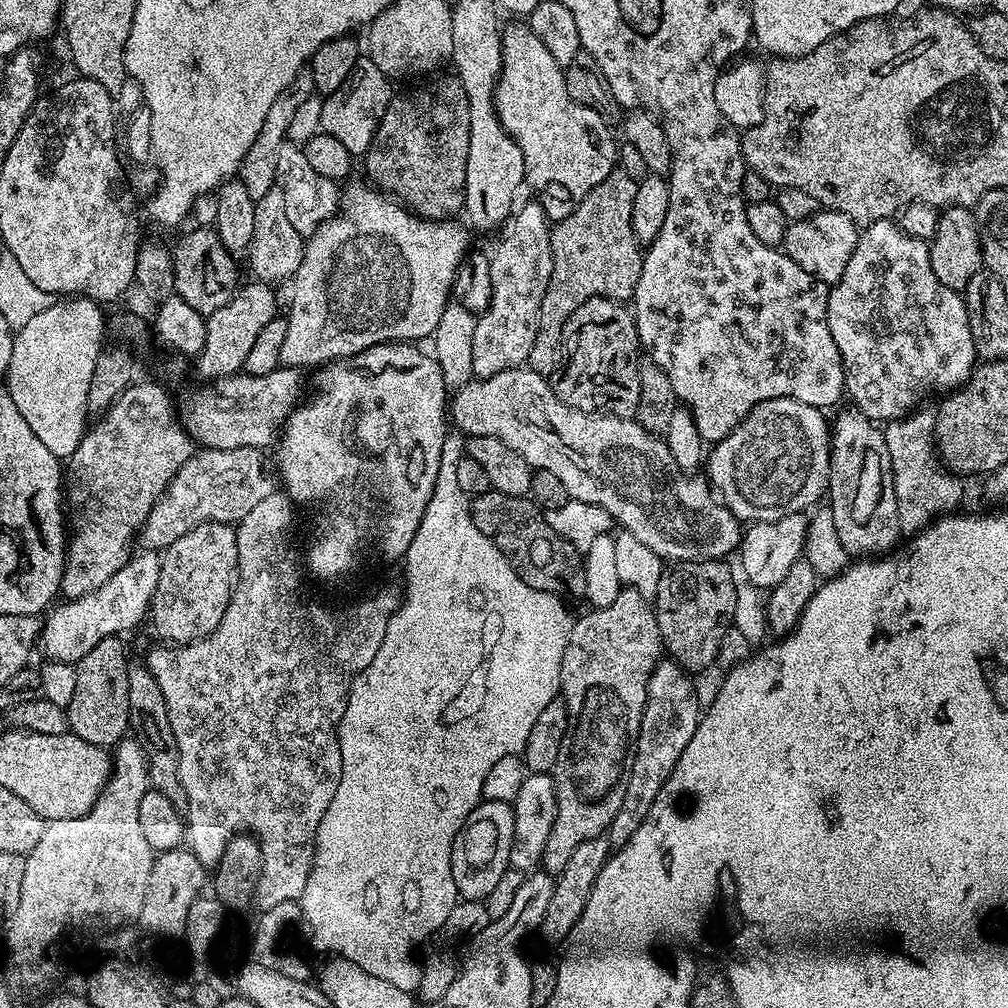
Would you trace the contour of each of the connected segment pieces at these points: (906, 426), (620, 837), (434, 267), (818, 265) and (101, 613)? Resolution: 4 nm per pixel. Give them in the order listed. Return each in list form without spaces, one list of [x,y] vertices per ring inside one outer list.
[[[913,411],[898,420],[887,421],[882,428],[886,438],[886,450],[890,453],[890,470],[894,474],[894,498],[898,502],[898,522],[904,534],[915,534],[929,527],[941,514],[948,514],[964,496],[964,488],[959,479],[942,466],[936,446],[936,414],[935,411]]]
[[[671,658],[661,659],[650,674],[650,682],[646,686],[646,706],[642,710],[642,722],[630,756],[628,781],[624,784],[626,794],[606,833],[613,845],[619,846],[634,838],[634,830],[642,826],[650,806],[654,806],[654,798],[658,798],[658,790],[662,790],[666,778],[670,778],[674,766],[678,766],[682,750],[686,750],[690,738],[694,738],[694,730],[700,724],[702,703],[696,697],[692,680],[693,677]]]
[[[364,183],[365,185],[351,184],[347,185],[347,187],[349,186],[348,189],[346,187],[343,189],[336,215],[322,221],[312,231],[311,236],[307,237],[304,245],[302,266],[298,266],[295,276],[290,281],[292,305],[289,306],[288,312],[286,311],[288,329],[286,330],[286,342],[282,342],[282,354],[280,355],[281,365],[289,368],[305,370],[304,368],[313,367],[312,369],[315,369],[317,366],[323,366],[334,360],[357,356],[362,350],[366,350],[375,344],[427,341],[432,333],[436,331],[438,318],[442,318],[442,310],[450,303],[450,293],[456,271],[470,251],[470,245],[468,245],[469,229],[463,223],[461,223],[462,225],[455,224],[457,221],[452,218],[447,220],[426,220],[423,216],[417,216],[415,212],[405,208],[399,200],[393,198],[389,193],[381,192],[367,183]]]
[[[816,210],[813,216],[804,216],[801,220],[793,219],[789,223],[782,250],[806,274],[829,286],[837,284],[846,270],[846,262],[850,262],[850,254],[854,254],[854,246],[858,242],[861,229],[850,217],[841,212]]]
[[[143,549],[130,556],[126,566],[122,566],[114,577],[104,583],[97,591],[91,592],[78,599],[68,600],[64,604],[55,605],[45,617],[41,627],[40,648],[47,653],[49,659],[79,663],[103,638],[122,636],[124,632],[134,629],[149,615],[154,592],[158,586],[158,577],[161,574],[161,555],[155,549]]]

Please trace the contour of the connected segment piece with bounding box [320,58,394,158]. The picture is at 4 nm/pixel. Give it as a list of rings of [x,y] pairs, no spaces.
[[[369,58],[357,60],[343,89],[323,97],[321,133],[342,142],[353,157],[363,157],[378,130],[378,122],[382,122],[382,114],[386,114],[386,106],[392,101],[394,88],[391,86],[390,80]]]

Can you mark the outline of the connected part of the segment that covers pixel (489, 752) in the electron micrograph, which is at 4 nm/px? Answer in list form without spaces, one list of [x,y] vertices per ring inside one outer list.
[[[452,434],[445,435],[444,445],[442,446],[442,462],[438,462],[438,478],[434,478],[434,494],[430,494],[430,502],[426,502],[426,514],[422,514],[422,522],[418,526],[418,534],[414,534],[414,542],[410,542],[408,552],[402,557],[402,565],[404,564],[404,580],[408,583],[405,588],[402,588],[402,603],[386,626],[386,638],[382,638],[382,646],[378,650],[378,654],[374,654],[374,662],[370,662],[370,666],[366,666],[366,670],[362,670],[352,678],[352,689],[348,695],[346,710],[342,714],[340,727],[338,729],[340,733],[340,753],[342,754],[342,770],[340,771],[338,790],[334,794],[334,802],[330,802],[330,810],[326,810],[326,814],[322,814],[322,822],[316,831],[316,853],[312,859],[310,878],[306,878],[306,890],[302,890],[298,901],[302,914],[304,915],[307,935],[310,937],[310,940],[312,936],[312,944],[314,947],[321,948],[322,951],[328,952],[324,954],[346,958],[350,962],[354,962],[354,966],[362,966],[362,970],[366,970],[366,974],[375,974],[376,977],[383,978],[383,980],[390,982],[393,986],[398,986],[398,990],[406,990],[411,993],[415,993],[420,986],[420,970],[422,964],[418,956],[415,956],[416,947],[418,947],[420,943],[423,945],[425,942],[431,941],[432,935],[446,922],[446,914],[450,910],[454,910],[458,899],[458,893],[452,881],[452,871],[450,870],[450,854],[454,846],[454,838],[460,833],[460,828],[466,822],[468,815],[479,806],[484,795],[482,782],[486,778],[486,774],[490,774],[490,769],[494,766],[494,762],[498,762],[498,758],[520,756],[526,746],[526,738],[530,738],[530,729],[533,728],[535,720],[538,719],[538,714],[542,714],[542,710],[546,710],[546,706],[550,706],[550,702],[557,699],[560,691],[562,654],[566,650],[568,635],[574,623],[574,616],[568,613],[567,606],[560,601],[563,599],[561,599],[557,593],[534,590],[530,586],[526,586],[526,582],[522,582],[522,578],[518,578],[518,574],[512,569],[510,562],[502,554],[502,550],[498,550],[498,546],[494,546],[494,542],[490,538],[486,538],[486,534],[482,534],[482,530],[478,530],[478,526],[474,526],[470,498],[462,490],[462,486],[458,486],[458,470],[456,469],[456,464],[459,462],[462,455],[462,444],[461,441],[459,444],[455,438],[457,439],[457,437]]]

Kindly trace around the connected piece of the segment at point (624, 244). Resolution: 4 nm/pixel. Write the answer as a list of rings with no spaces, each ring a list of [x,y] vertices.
[[[614,170],[578,202],[572,213],[551,225],[552,277],[542,298],[534,346],[530,346],[526,361],[527,367],[542,377],[551,377],[561,367],[565,355],[564,323],[582,302],[595,296],[621,302],[635,297],[644,261],[642,245],[630,222],[637,183],[621,170]]]

